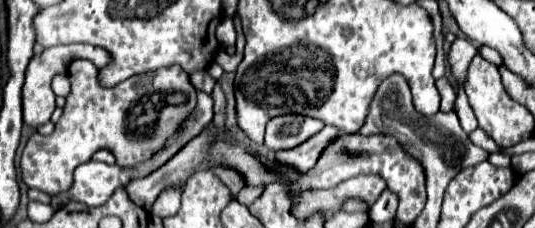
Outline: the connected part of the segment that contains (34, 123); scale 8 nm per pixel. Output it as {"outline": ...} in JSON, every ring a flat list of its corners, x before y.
{"outline":[[69,44,69,46,55,46,55,48,45,48,43,54,33,56,27,72,25,72,25,86,23,86,23,122,31,128,39,128,41,124,49,122,53,110,55,110,55,94,51,90,51,80,55,74,65,74,71,60,77,58,89,58,97,68,107,68,107,64,113,62,111,52,105,48,95,48,89,44]]}

